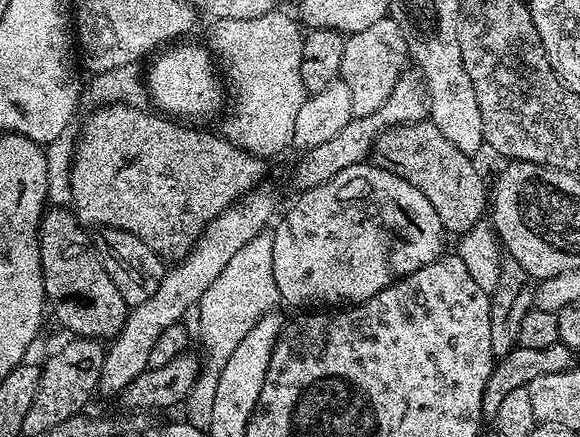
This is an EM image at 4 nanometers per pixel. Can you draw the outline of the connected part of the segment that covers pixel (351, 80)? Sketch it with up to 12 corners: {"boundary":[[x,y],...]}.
{"boundary":[[389,16],[346,38],[338,77],[355,118],[384,104],[408,66]]}

